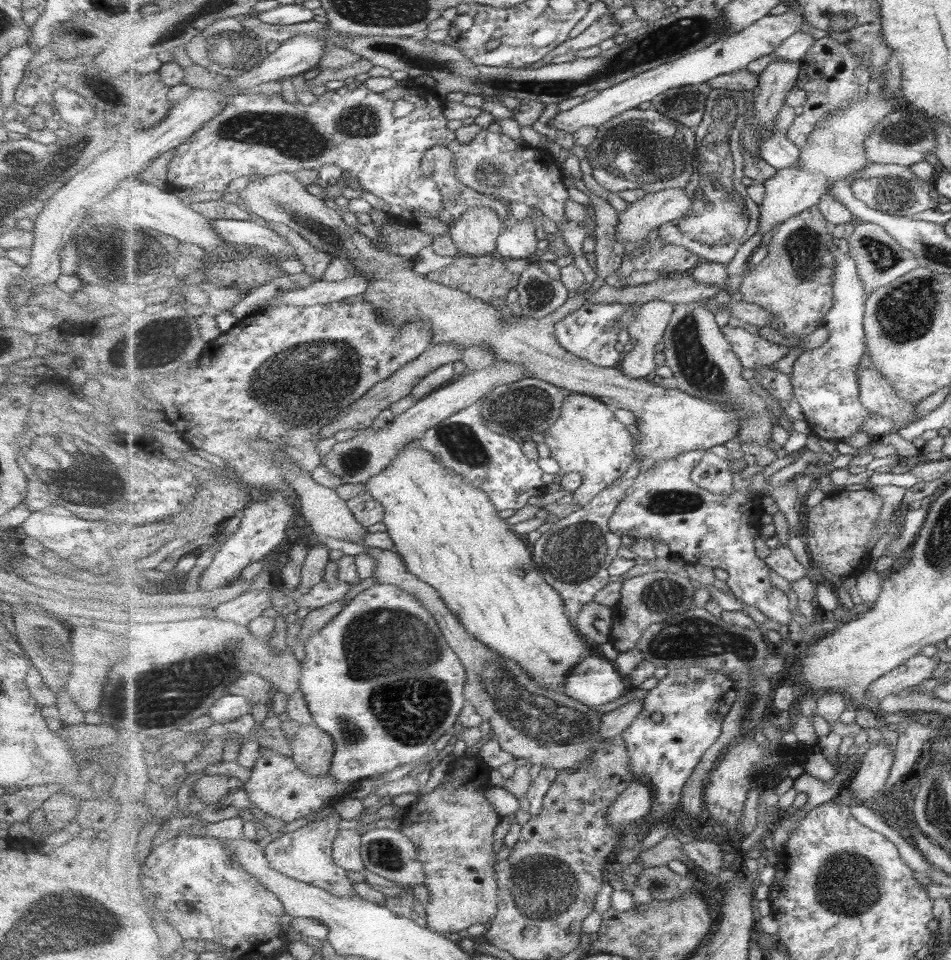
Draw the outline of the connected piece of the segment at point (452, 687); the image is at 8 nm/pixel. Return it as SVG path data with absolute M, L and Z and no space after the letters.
M375 583L368 589L357 594L345 608L335 617L323 631L314 635L305 644L306 655L302 661L302 672L300 678L300 688L305 693L305 701L307 701L309 710L313 713L314 724L319 728L331 734L335 739L335 754L332 758L331 774L340 781L340 791L335 798L328 799L325 808L334 806L335 801L342 798L343 793L348 790L351 785L359 780L369 779L373 774L385 774L391 772L403 764L415 762L425 758L429 752L435 750L435 742L450 732L454 728L461 710L467 706L465 680L467 680L467 672L465 666L461 664L459 656L451 650L451 646L447 643L446 637L441 633L441 626L435 620L435 616L407 590L395 587L394 585Z

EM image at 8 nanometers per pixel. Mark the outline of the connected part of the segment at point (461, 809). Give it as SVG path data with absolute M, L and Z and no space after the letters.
M463 755L448 767L445 779L431 793L419 796L413 803L404 807L400 821L402 831L415 843L417 856L427 872L424 886L428 889L429 900L425 904L428 914L428 927L438 933L467 930L474 924L492 921L499 912L499 882L495 866L499 859L495 854L495 830L501 822L501 815L485 791L497 780L491 768L486 767L480 757Z

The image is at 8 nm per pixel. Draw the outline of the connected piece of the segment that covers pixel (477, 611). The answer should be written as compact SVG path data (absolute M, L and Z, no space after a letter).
M417 438L411 441L389 467L364 482L366 493L384 507L384 525L396 545L396 552L412 574L440 592L447 607L455 611L471 635L499 655L517 661L539 685L564 692L571 668L579 666L586 655L596 649L570 620L562 593L544 580L542 570L534 562L533 547L524 536L512 532L512 526L499 516L491 496L467 481L463 474L441 463L437 455L417 442Z

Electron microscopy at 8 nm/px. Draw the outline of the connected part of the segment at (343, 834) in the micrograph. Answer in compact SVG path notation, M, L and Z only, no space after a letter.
M341 829L334 840L334 860L343 868L364 873L366 871L361 854L362 835L357 829Z

